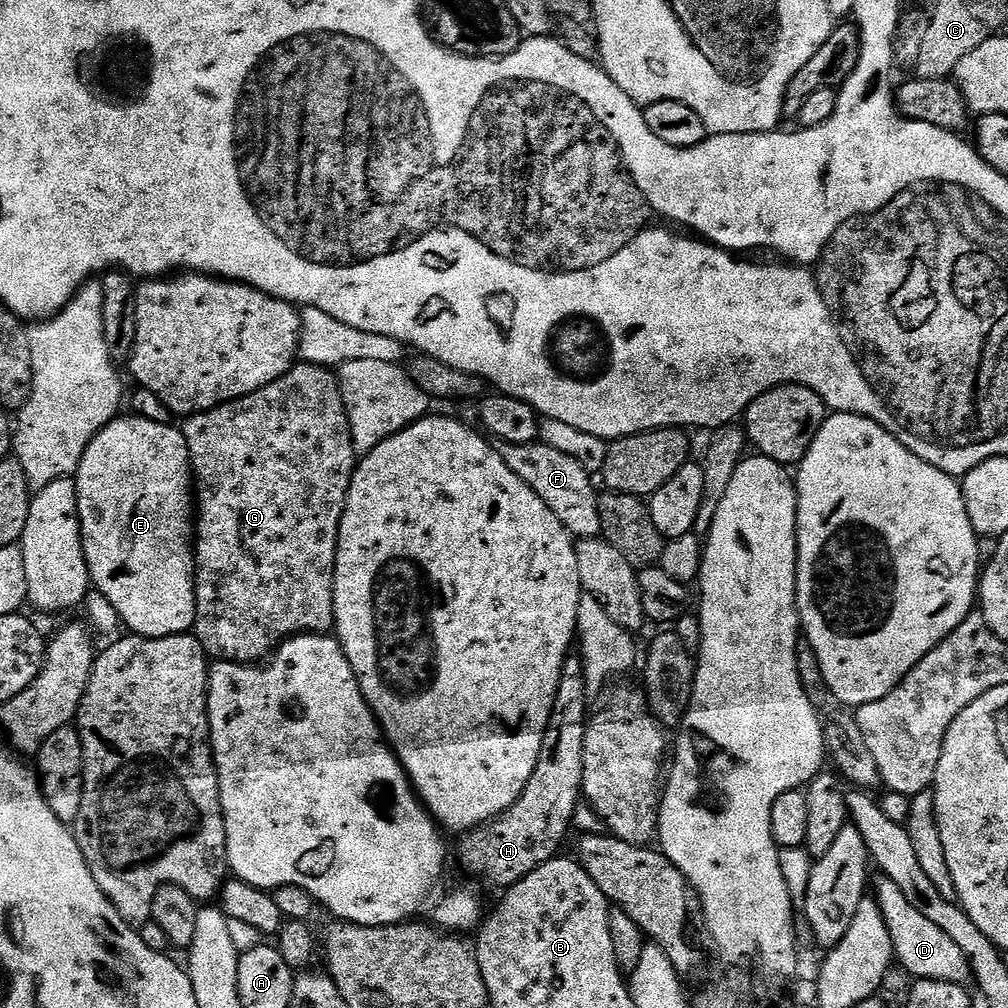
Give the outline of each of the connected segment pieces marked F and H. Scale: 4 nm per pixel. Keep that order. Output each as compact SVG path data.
M543 442L535 444L505 444L499 445L498 451L506 466L558 514L558 522L573 537L585 540L591 536L600 536L602 532L602 518L600 517L600 496L592 485L593 477L574 458L562 454L562 450L554 450Z
M569 654L564 659L562 674L558 678L558 694L552 699L550 722L542 738L542 750L526 790L506 811L493 816L486 824L473 828L460 844L460 860L472 876L484 884L493 884L507 890L526 874L538 870L557 855L573 827L576 809L581 807L584 791L584 747L590 719L588 712L588 683L584 662L579 655Z

